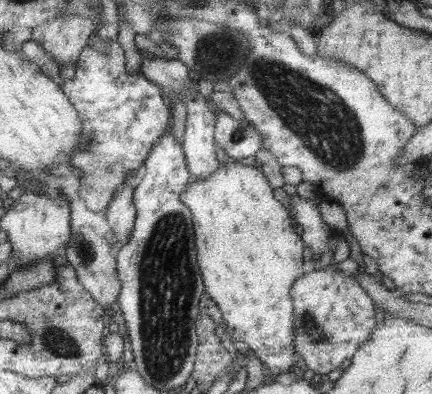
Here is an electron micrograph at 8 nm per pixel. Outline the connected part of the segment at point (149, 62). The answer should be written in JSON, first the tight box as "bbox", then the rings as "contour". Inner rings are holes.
{"bbox":[136,48,198,98],"contour":[[[136,48],[136,51],[141,61],[140,73],[160,88],[170,89],[181,98],[190,90],[198,89],[196,85],[192,87],[192,79],[188,77],[187,67],[182,60],[148,57],[148,55],[142,54],[140,49]]]}

